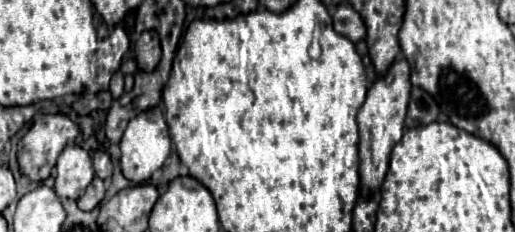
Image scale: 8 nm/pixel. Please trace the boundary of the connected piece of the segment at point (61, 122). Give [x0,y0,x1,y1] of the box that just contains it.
[18,114,80,182]

